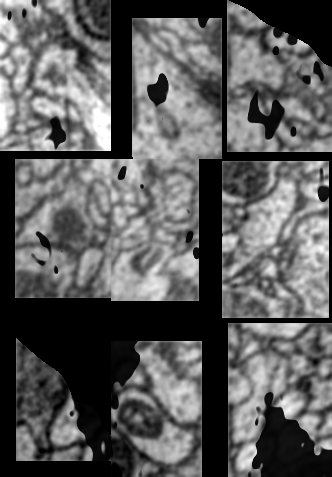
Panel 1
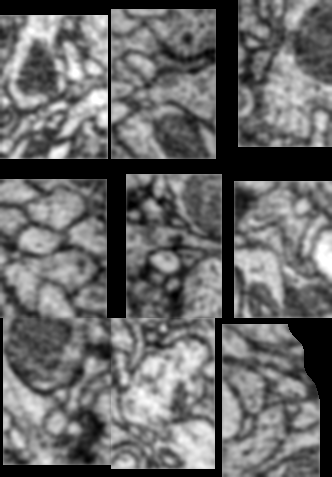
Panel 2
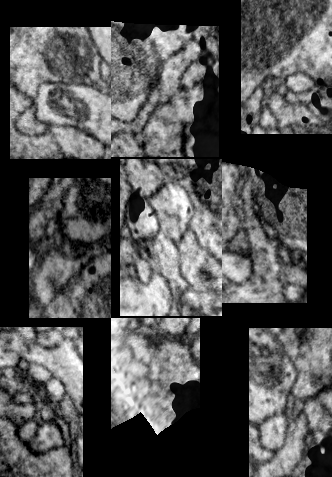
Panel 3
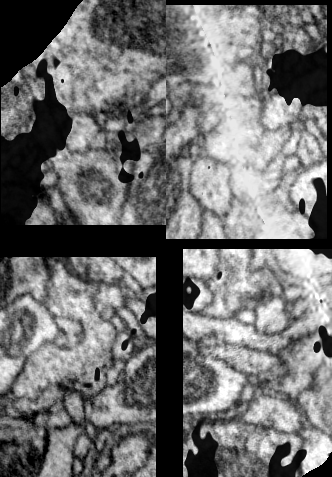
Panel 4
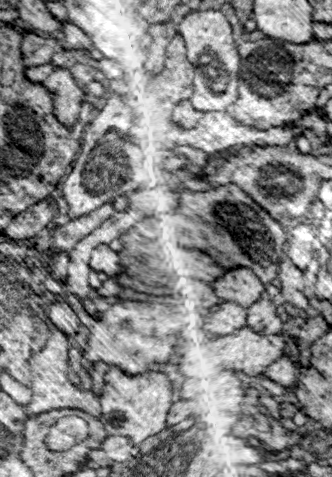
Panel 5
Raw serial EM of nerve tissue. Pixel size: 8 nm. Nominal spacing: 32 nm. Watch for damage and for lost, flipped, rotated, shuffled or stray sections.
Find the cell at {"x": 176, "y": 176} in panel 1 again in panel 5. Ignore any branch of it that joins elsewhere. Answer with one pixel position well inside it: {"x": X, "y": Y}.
{"x": 72, "y": 429}

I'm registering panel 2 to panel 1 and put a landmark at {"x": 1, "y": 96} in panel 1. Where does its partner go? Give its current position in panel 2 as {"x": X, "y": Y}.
{"x": 90, "y": 107}

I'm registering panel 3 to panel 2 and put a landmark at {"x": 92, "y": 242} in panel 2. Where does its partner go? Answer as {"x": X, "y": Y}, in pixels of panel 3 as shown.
{"x": 134, "y": 168}

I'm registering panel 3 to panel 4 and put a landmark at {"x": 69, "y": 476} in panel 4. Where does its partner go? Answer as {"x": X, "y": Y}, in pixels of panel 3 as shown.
{"x": 69, "y": 392}

